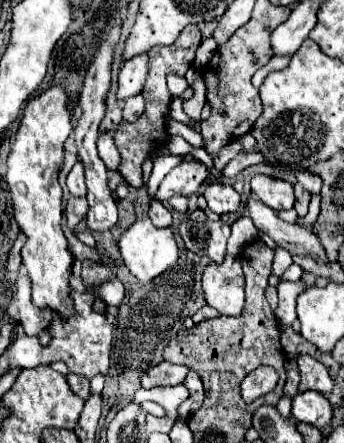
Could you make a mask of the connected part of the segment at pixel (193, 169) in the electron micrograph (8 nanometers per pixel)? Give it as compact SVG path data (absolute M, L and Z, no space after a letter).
M198 160L192 162L182 162L178 164L170 174L166 174L166 178L162 180L160 188L156 190L152 200L158 202L166 202L172 196L190 196L194 194L200 184L204 184L210 178L210 170L208 166L204 166Z

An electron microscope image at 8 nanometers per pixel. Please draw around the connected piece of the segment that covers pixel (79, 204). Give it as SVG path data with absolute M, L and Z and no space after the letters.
M68 198L68 202L66 202L66 218L68 218L68 228L72 232L76 232L78 222L82 222L86 218L86 210L88 210L88 204L86 204L84 198Z

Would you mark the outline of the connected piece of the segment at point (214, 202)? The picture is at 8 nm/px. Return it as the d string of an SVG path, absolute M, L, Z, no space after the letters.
M210 182L204 188L204 198L208 208L216 214L236 212L240 204L240 194L232 188L230 182Z

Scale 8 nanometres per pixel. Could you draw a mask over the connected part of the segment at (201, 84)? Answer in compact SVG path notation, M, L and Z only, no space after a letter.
M202 76L196 78L192 88L194 88L194 96L190 100L184 100L184 112L188 114L190 120L202 122L202 106L206 102L206 82L204 82L204 78Z

